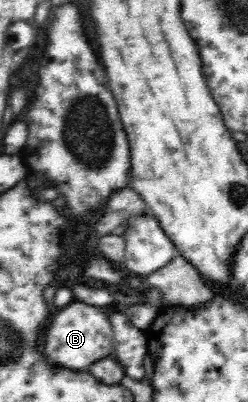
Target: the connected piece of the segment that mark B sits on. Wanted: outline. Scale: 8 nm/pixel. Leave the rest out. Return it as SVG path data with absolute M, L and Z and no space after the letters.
M77 300L66 305L65 309L59 309L47 328L42 349L45 356L53 363L59 363L59 366L71 367L71 370L88 370L91 364L108 357L112 351L114 331L109 323L109 315L87 302Z

